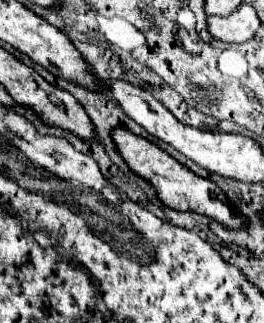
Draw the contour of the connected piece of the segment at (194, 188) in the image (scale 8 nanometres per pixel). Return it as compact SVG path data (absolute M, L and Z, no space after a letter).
M117 127L111 131L111 137L113 137L113 143L115 143L119 155L129 165L129 169L153 185L153 189L163 205L177 209L177 211L195 211L195 213L207 215L211 219L217 219L225 227L233 227L233 229L245 227L245 219L235 211L235 207L229 203L229 199L225 199L225 193L213 181L195 175L185 165L181 165L177 159L173 159L169 153L159 149L153 141L149 141L145 137L137 137L135 133L131 133L127 129Z

